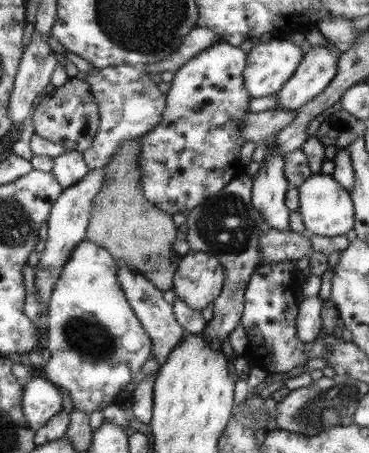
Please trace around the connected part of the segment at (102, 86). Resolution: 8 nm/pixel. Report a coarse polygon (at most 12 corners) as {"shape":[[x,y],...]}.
{"shape":[[142,66],[92,68],[81,78],[100,126],[84,151],[101,169],[122,141],[164,119],[165,95]]}

